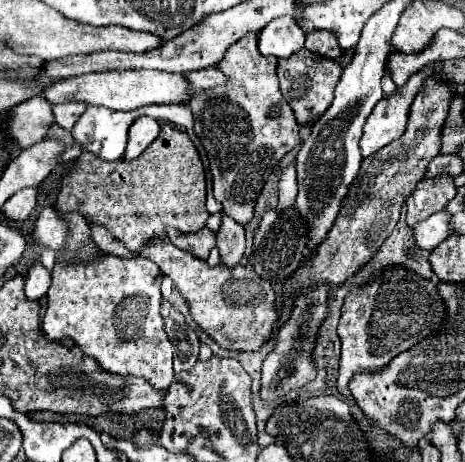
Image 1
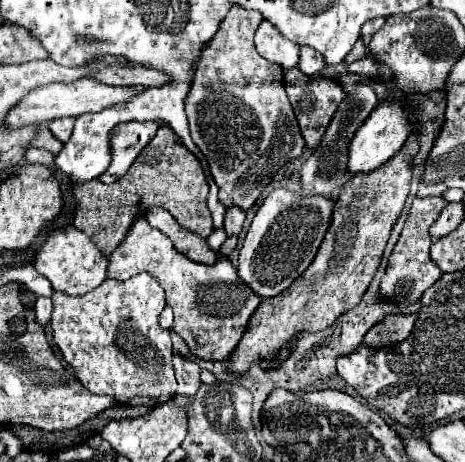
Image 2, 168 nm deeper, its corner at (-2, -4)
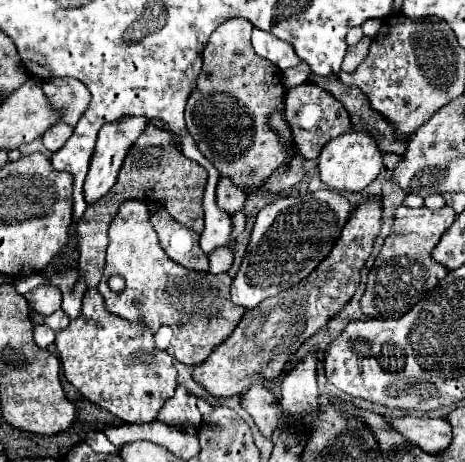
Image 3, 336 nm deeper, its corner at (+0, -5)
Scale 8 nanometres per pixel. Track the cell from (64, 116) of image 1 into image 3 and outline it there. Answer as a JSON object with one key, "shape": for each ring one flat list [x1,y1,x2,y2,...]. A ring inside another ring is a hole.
{"shape":[[54,123,44,135,42,135,42,143,44,143,44,147,48,149,48,151,52,151,52,153,56,153,64,143,66,143,66,139,72,135,72,127,70,125,66,125,66,123]]}

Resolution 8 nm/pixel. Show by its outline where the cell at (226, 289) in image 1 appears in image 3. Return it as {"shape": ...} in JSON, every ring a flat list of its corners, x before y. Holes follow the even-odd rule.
{"shape":[[130,199,120,205,108,227,106,267,96,289,104,297,106,309,112,315,120,315,128,321,140,321,152,333,156,333,162,325,170,325,174,329,174,337,170,341,172,357,186,365,200,365,208,359,214,345,228,339,244,315,244,307,236,307,230,301,228,281,230,277,226,273,196,273,174,263,158,243,146,205],[112,275,126,279,126,289,122,293,110,291,108,279],[134,299,138,299,138,305,132,303]]}

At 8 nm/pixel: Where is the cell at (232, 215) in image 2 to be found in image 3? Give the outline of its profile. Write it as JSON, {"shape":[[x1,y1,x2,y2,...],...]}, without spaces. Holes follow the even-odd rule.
{"shape":[[220,177,218,189,216,189,216,199,218,199,220,209,224,209,226,213,232,215,232,213,236,213,238,209,244,207,246,193,240,191,240,187,236,187,236,185,232,183,232,179]]}

